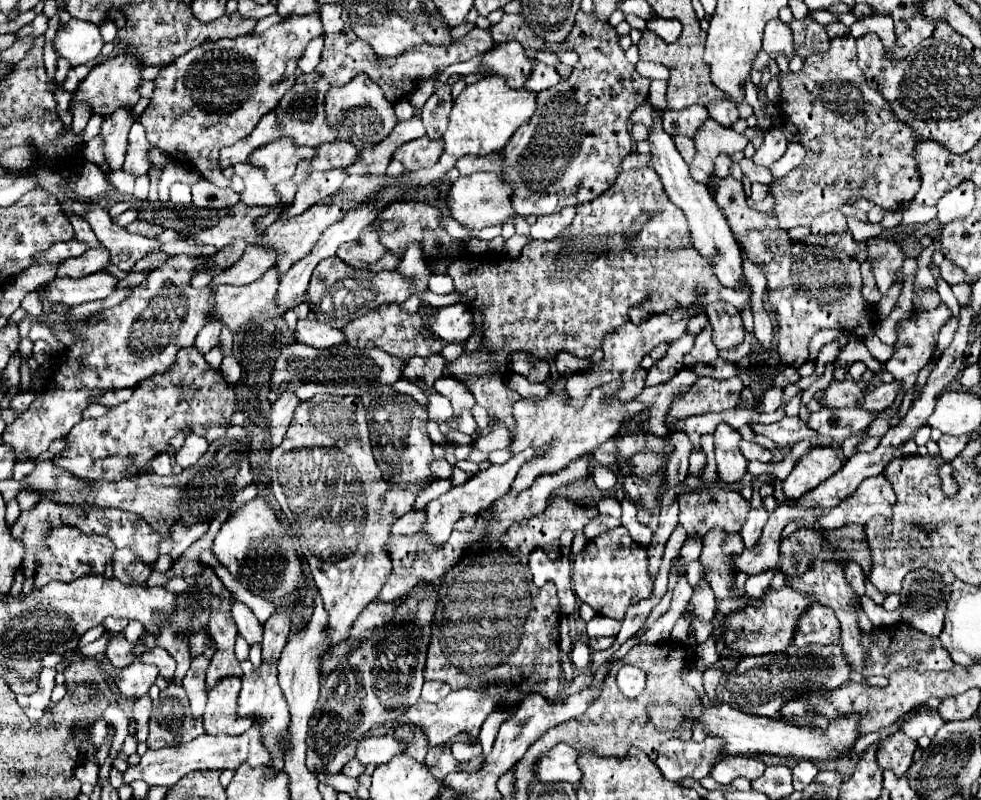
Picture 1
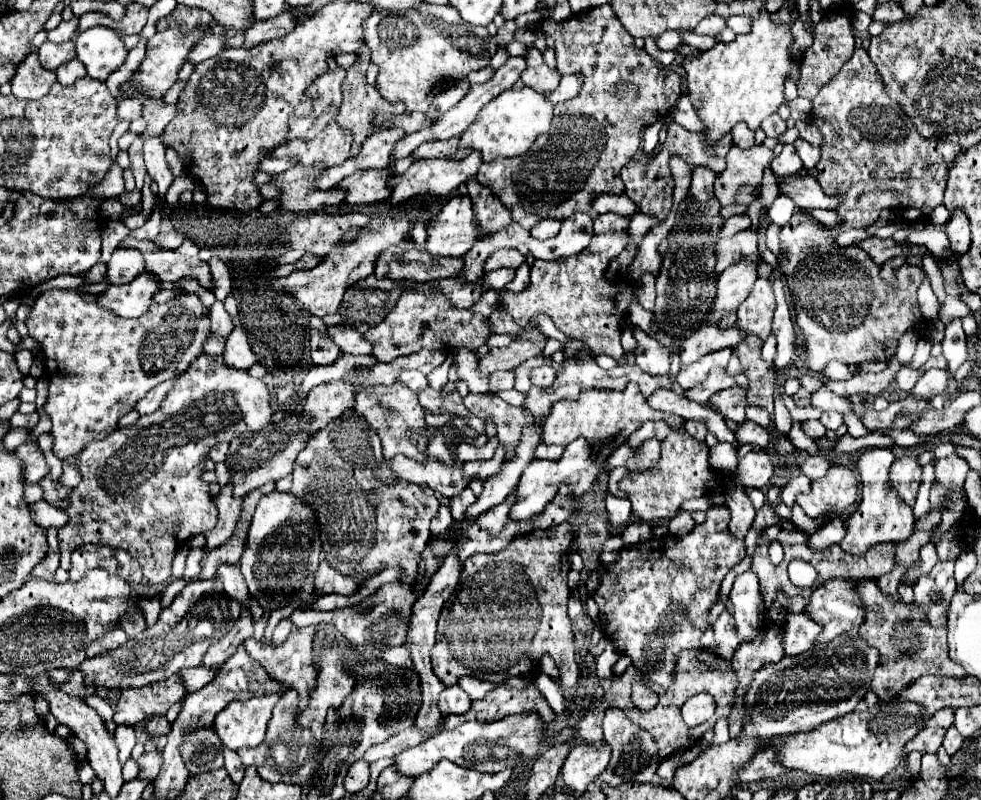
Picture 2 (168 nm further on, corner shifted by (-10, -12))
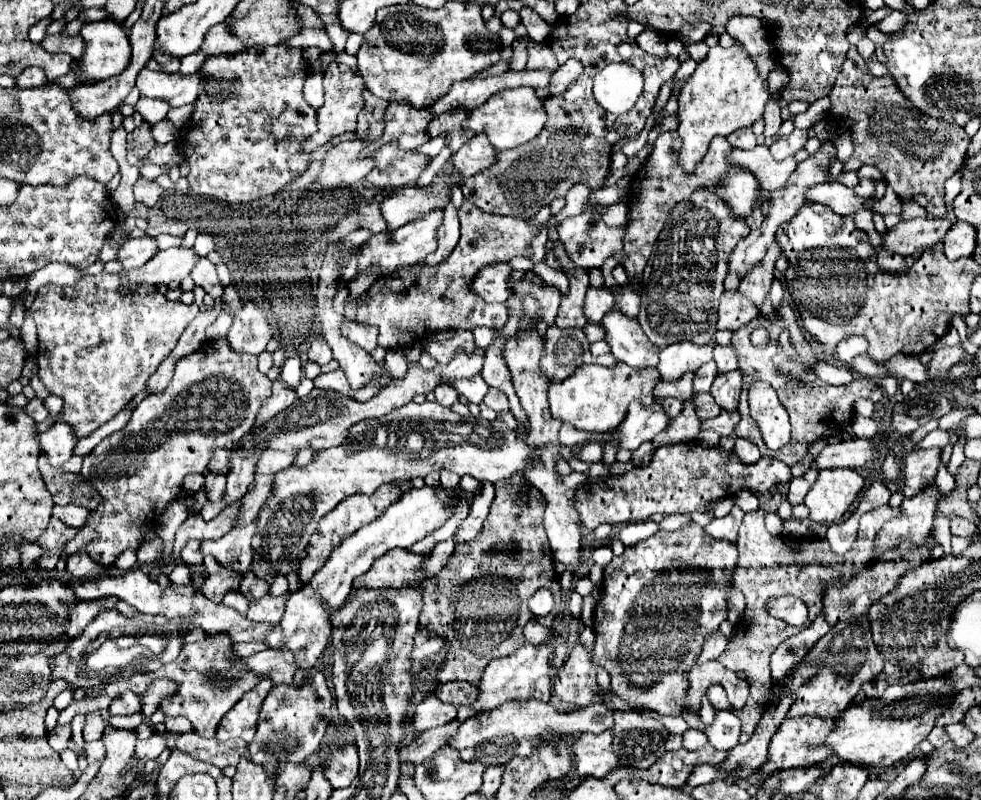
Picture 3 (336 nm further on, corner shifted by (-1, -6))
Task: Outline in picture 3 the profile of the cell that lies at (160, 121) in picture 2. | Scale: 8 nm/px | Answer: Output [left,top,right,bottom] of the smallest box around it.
[137,69,203,107]

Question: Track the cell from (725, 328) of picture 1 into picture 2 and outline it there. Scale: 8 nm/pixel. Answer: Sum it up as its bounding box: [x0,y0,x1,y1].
[736,277,776,339]

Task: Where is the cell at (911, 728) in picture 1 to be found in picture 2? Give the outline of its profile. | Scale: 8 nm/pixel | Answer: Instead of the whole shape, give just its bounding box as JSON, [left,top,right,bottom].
[944,727,964,755]

